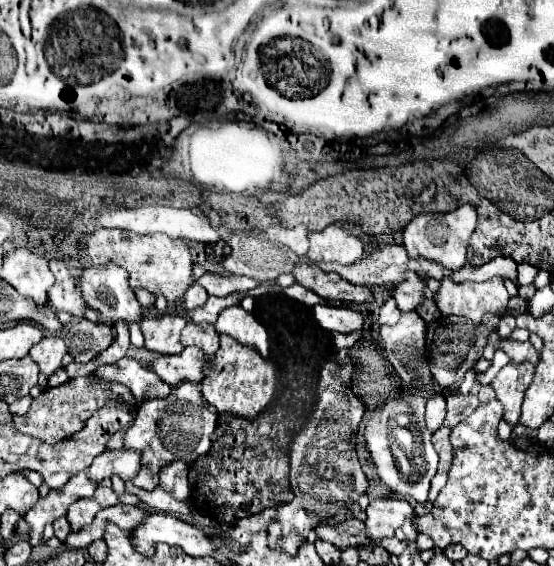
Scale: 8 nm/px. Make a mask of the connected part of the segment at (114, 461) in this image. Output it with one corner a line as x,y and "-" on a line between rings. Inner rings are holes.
107,450
99,454
93,460
93,464
85,470
91,482
101,482
103,478
109,478
113,474
129,482
135,478
137,472
139,472
139,454
135,454
135,450

